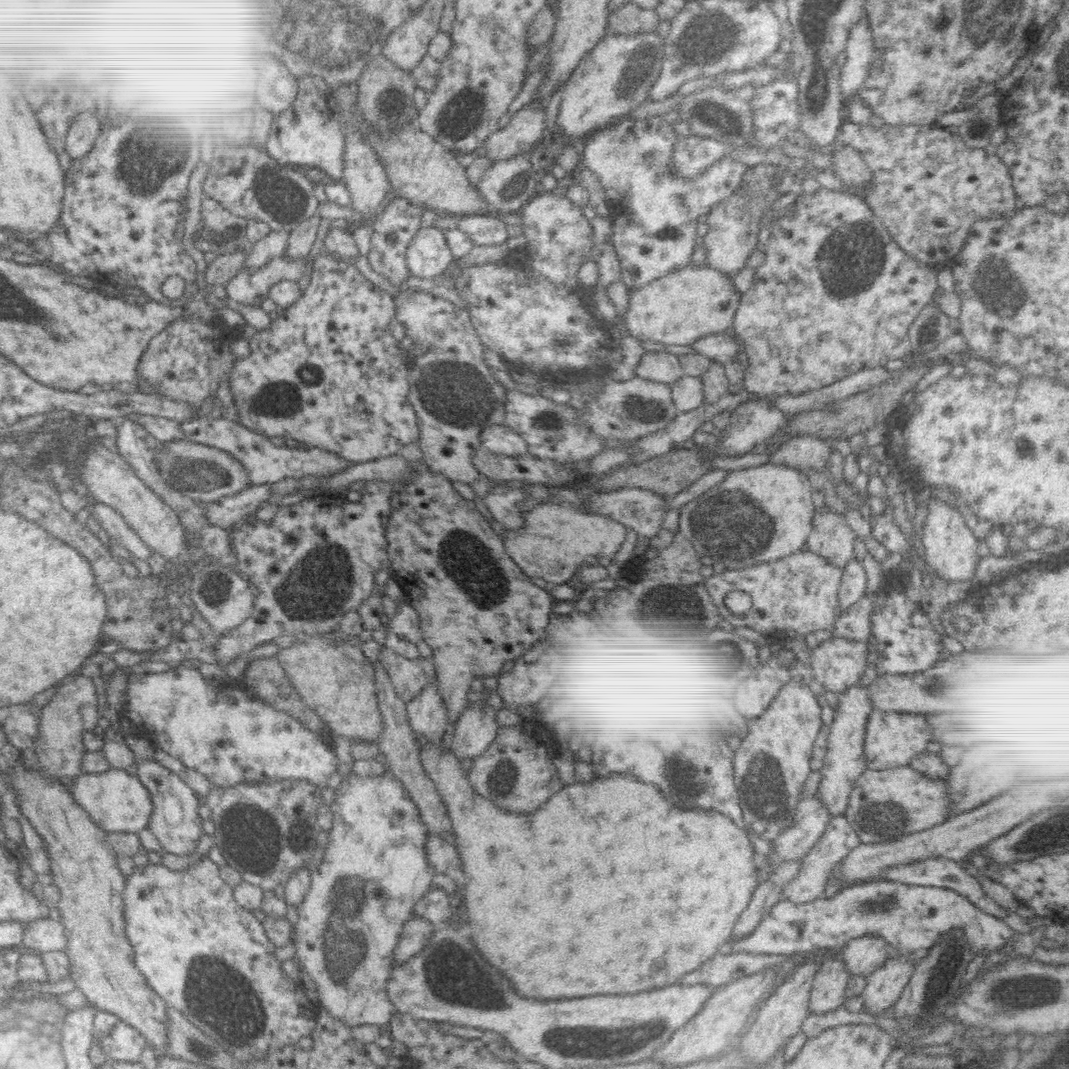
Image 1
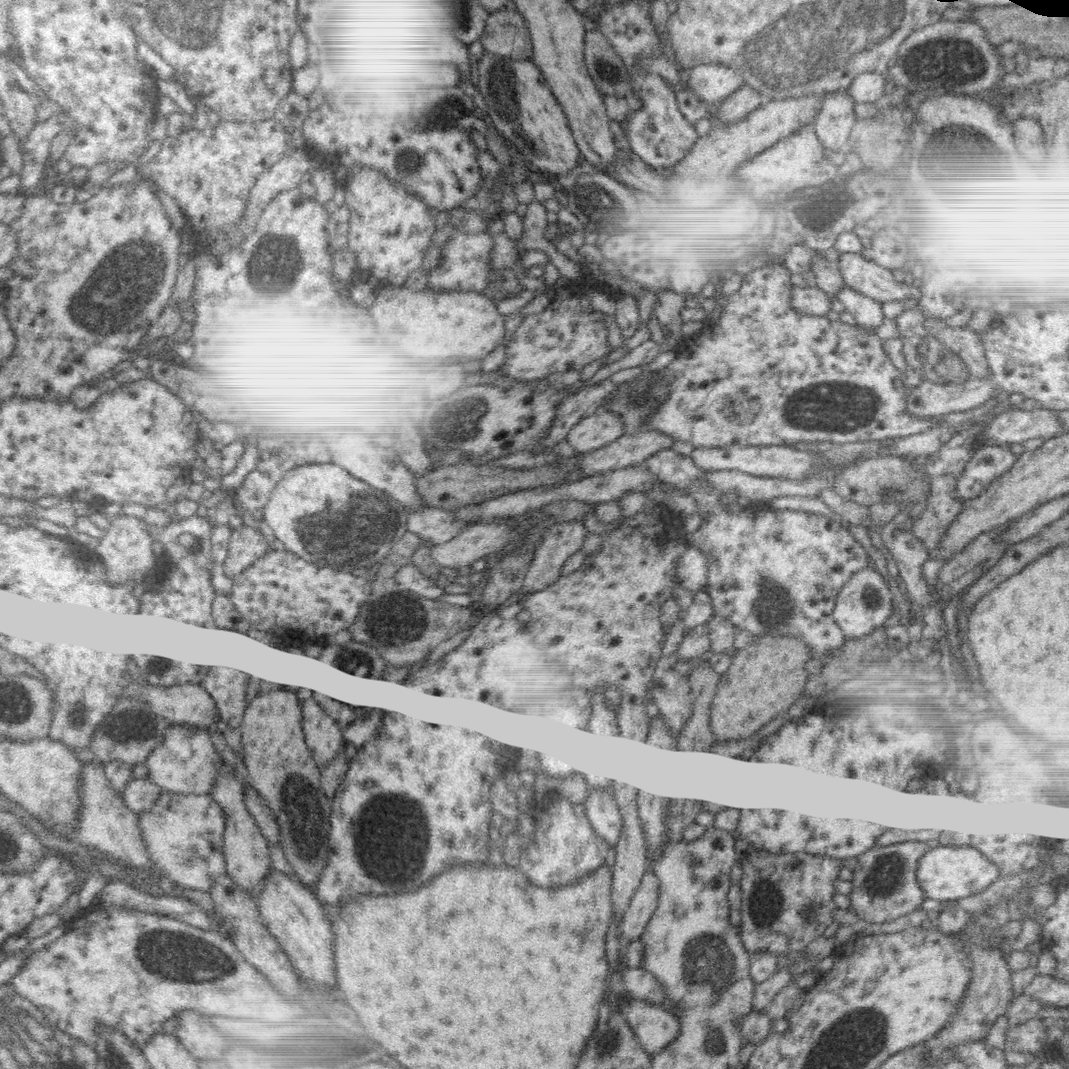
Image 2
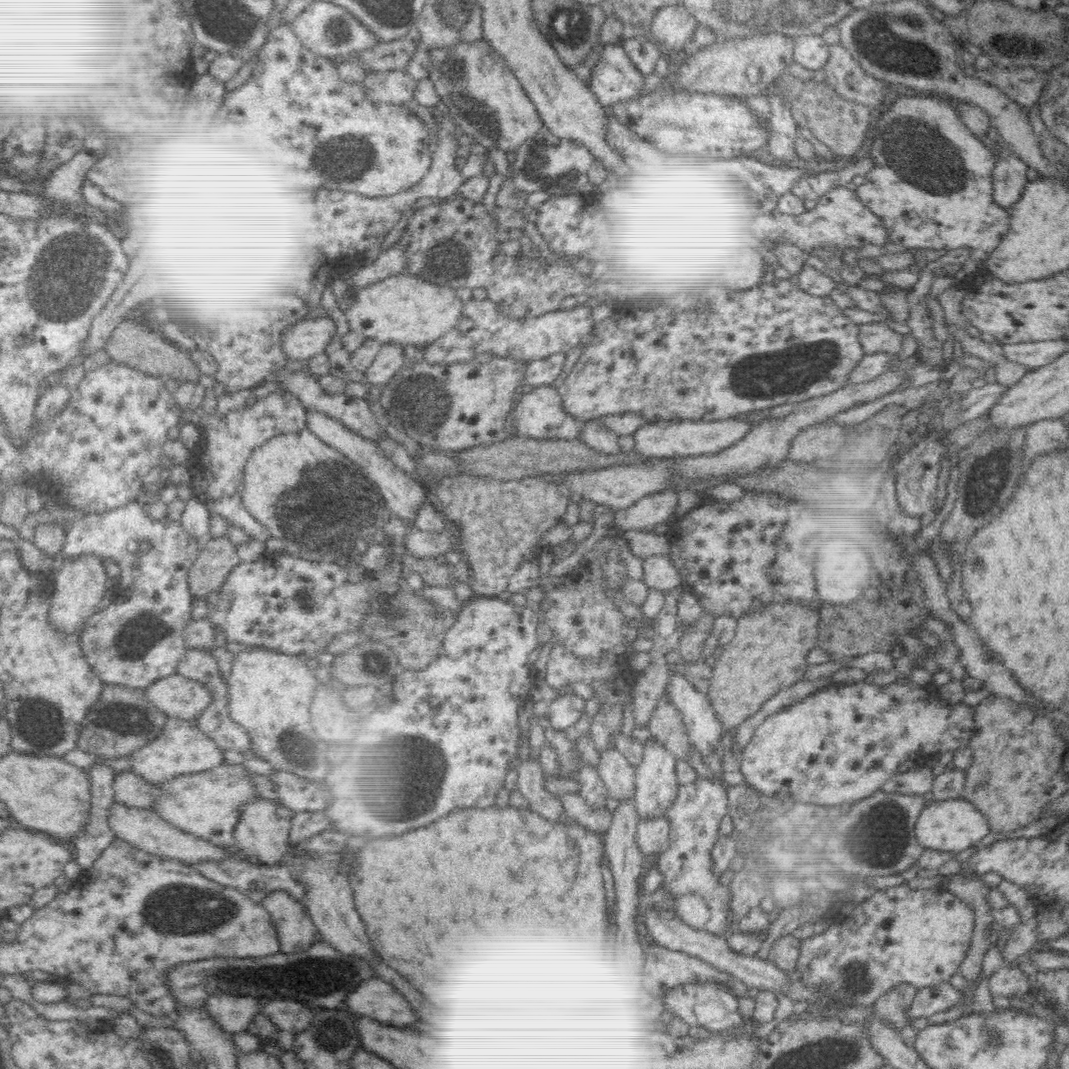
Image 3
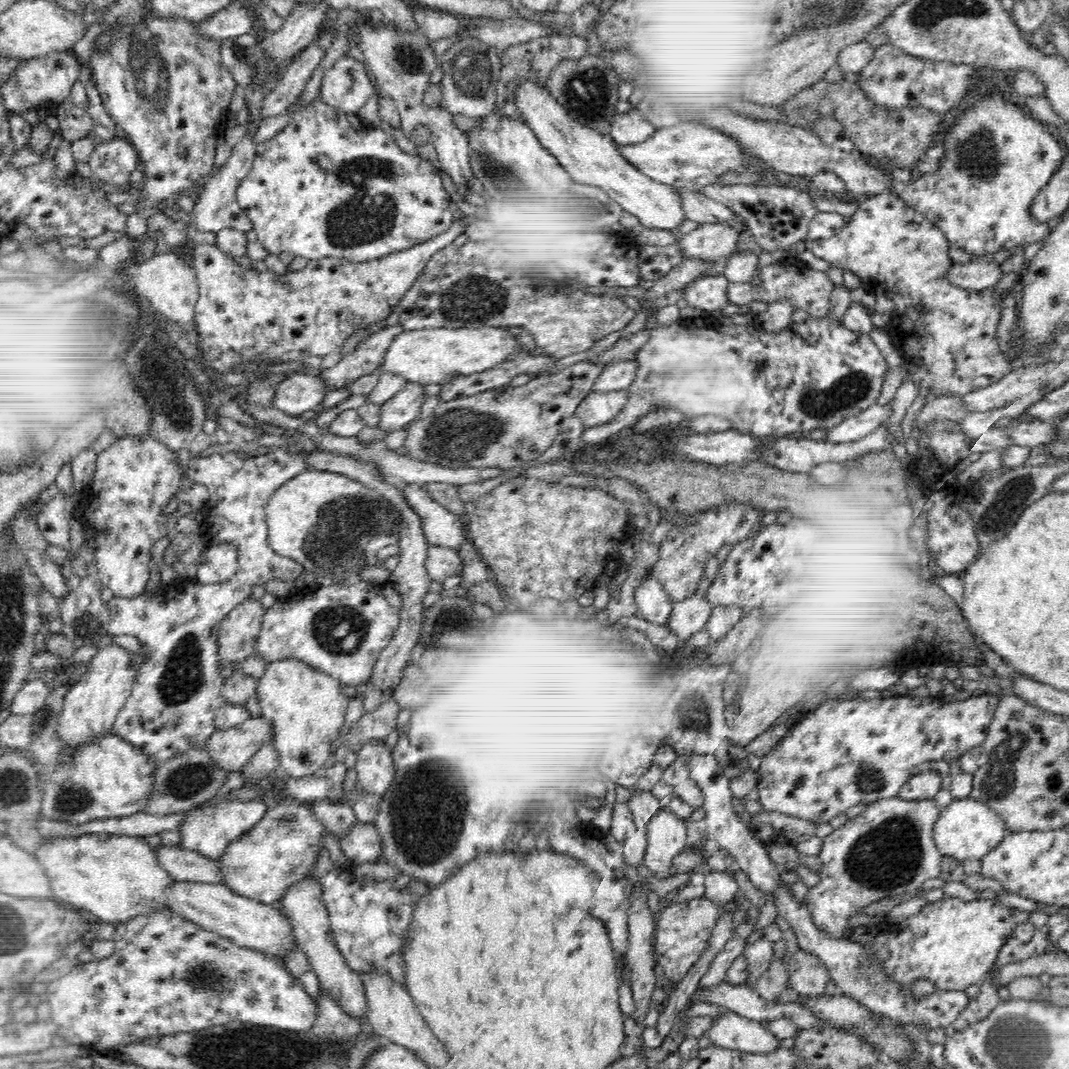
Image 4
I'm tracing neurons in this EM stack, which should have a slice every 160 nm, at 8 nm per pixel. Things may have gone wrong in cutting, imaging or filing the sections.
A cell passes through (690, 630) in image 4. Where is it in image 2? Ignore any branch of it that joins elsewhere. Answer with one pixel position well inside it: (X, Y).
(690, 571)

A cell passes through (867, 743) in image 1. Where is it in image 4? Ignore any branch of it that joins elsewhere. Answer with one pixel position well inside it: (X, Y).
(211, 829)

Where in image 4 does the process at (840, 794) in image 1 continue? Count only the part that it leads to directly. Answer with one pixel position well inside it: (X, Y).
(308, 917)

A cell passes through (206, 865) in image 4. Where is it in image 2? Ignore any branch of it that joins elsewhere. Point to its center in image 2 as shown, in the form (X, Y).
(141, 795)

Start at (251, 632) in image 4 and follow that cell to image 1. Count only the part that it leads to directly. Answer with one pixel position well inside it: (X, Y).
(830, 537)

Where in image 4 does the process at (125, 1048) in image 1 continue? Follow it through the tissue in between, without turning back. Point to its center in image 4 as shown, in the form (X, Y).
(1030, 1051)

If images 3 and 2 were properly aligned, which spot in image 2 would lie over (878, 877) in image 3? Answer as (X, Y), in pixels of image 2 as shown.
(888, 926)

